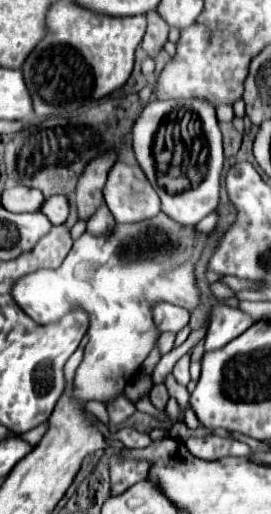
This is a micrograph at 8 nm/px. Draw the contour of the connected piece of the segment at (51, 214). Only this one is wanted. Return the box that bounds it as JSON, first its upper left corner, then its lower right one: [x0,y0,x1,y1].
[42,195,68,225]

